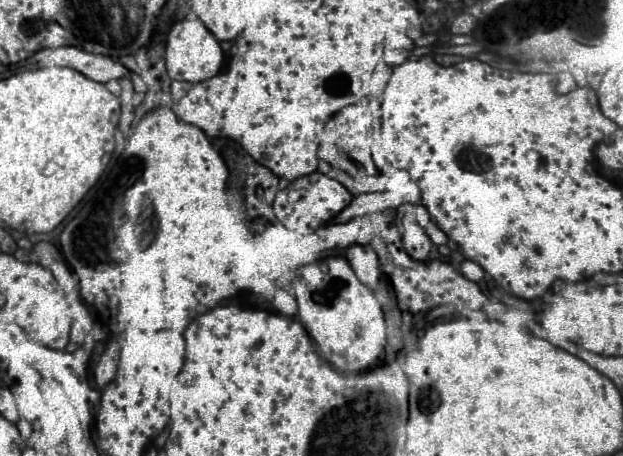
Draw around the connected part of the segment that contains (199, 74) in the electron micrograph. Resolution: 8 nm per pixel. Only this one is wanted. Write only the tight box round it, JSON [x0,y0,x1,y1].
[165,20,223,82]

